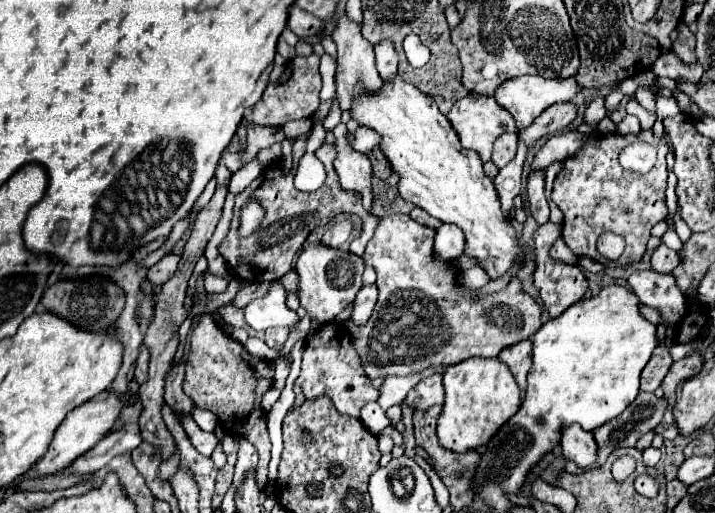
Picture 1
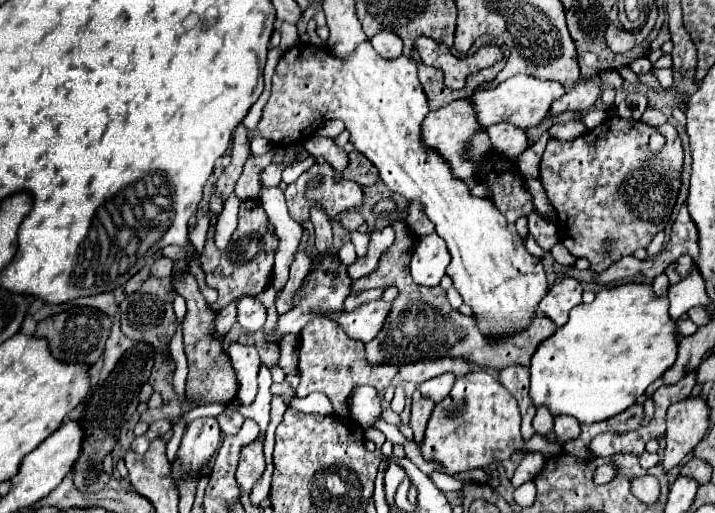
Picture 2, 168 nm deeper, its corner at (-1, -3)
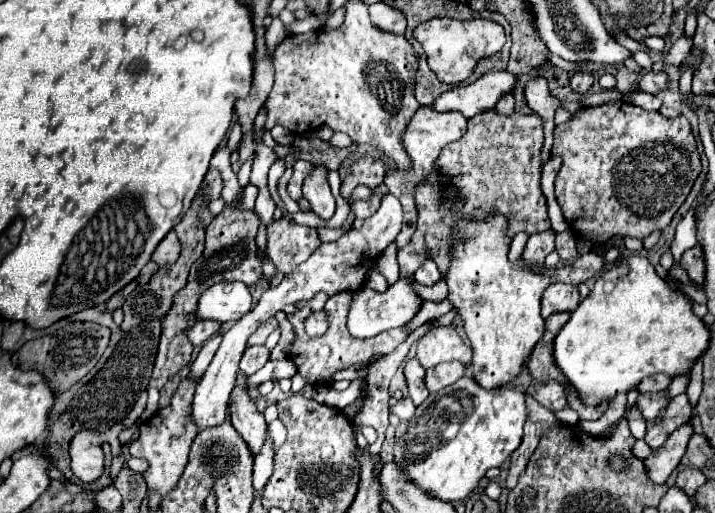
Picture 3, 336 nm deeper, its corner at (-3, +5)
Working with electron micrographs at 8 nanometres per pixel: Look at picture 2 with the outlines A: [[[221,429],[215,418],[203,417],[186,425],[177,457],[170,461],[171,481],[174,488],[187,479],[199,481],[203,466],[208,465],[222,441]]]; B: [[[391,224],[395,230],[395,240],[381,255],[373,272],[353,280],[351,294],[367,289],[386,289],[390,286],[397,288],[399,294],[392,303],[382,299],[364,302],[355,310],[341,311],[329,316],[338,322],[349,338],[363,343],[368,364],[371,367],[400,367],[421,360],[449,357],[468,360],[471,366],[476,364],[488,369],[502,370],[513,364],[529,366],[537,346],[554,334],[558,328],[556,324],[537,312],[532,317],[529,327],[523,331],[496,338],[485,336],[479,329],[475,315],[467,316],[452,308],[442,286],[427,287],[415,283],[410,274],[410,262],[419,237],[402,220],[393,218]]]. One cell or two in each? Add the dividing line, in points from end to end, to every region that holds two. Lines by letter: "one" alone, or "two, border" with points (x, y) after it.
A: one
B: two, border (392, 303), (377, 334), (363, 344)

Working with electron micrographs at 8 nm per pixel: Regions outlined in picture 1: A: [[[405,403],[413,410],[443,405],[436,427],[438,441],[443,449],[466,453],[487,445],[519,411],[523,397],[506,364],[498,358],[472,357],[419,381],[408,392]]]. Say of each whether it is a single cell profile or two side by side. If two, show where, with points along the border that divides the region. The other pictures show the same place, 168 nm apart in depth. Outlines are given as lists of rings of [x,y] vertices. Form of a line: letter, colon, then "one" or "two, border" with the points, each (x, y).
A: two, border (442, 370), (443, 387), (443, 404)

